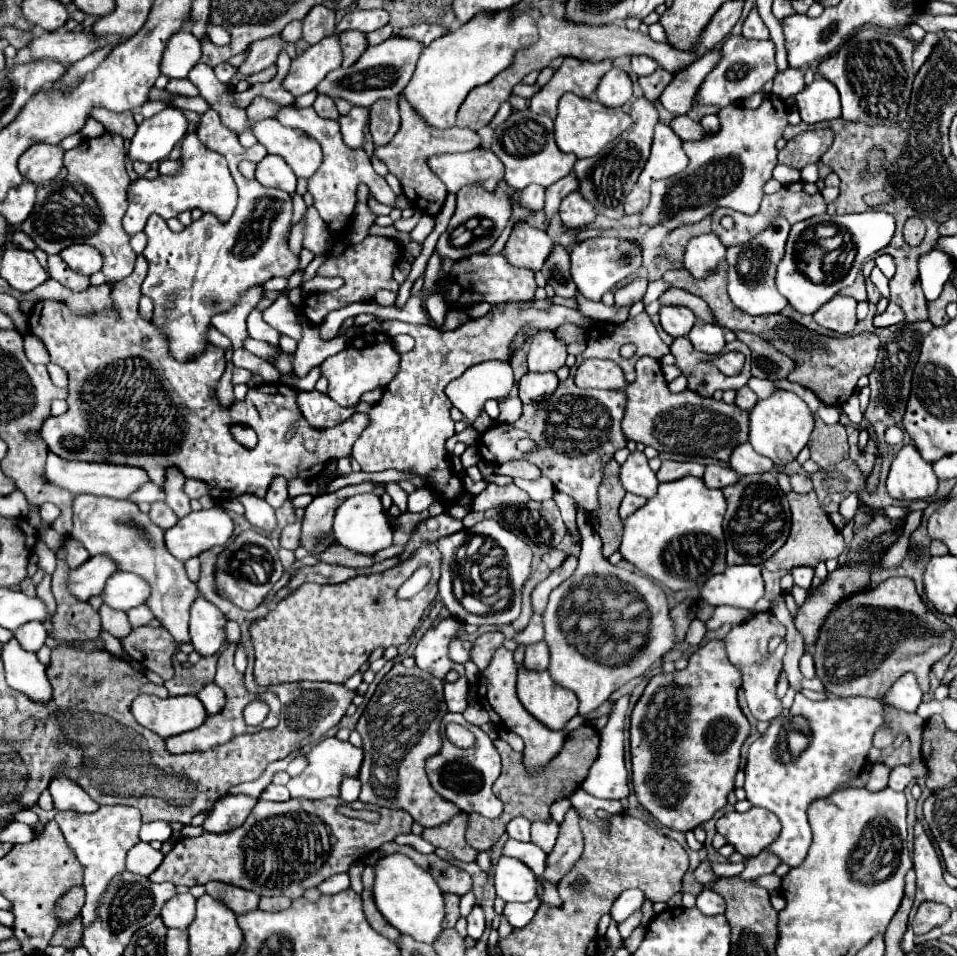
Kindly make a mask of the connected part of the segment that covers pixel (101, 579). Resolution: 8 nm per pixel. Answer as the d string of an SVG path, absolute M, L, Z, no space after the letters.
M94 555L78 569L72 569L68 579L68 589L74 597L88 601L92 595L102 593L106 579L112 577L112 573L116 571L118 571L118 565L108 555Z

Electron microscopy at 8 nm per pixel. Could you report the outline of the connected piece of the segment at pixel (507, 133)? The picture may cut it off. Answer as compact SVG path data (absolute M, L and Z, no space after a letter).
M512 111L512 115L494 131L494 141L490 147L506 167L506 183L522 191L530 183L548 187L558 179L572 173L576 155L562 153L554 143L554 123L550 117L536 115L532 111Z

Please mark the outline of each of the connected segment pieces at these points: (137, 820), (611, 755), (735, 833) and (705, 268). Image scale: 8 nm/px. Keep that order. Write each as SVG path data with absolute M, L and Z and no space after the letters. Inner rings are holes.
M100 807L96 813L76 813L76 811L58 811L56 823L62 829L68 849L84 865L84 889L86 903L80 911L84 929L96 921L96 905L104 895L108 881L126 869L126 853L140 841L138 831L142 827L142 815L136 807Z
M625 695L614 703L606 727L600 731L600 745L596 763L593 763L581 787L592 797L602 799L626 799L628 797L628 773L624 762L624 720L629 708L630 696Z
M752 807L746 813L732 811L716 821L716 831L744 857L756 857L780 833L780 821L766 809ZM742 819L744 823L738 823Z
M706 233L688 241L684 253L684 267L692 273L692 277L704 279L708 273L714 273L718 263L726 259L726 247L714 233Z

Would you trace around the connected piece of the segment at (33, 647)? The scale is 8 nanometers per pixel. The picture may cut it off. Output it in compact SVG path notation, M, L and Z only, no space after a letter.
M32 621L32 623L22 625L20 629L16 629L16 631L14 631L14 637L16 637L18 643L22 645L22 649L26 649L26 651L30 651L30 653L38 653L48 635L46 635L46 629L44 629L42 623Z

